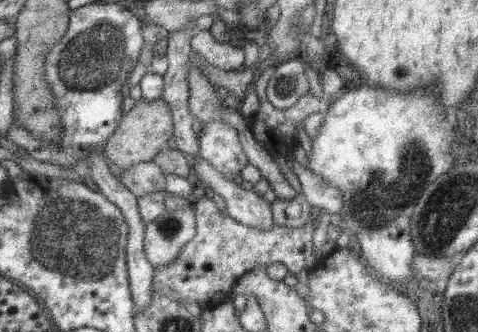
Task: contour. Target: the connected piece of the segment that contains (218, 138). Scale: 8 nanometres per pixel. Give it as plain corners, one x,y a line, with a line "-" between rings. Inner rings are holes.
215,120
204,126
199,134
200,152
225,179
233,180
245,171
250,162
240,136
225,120

